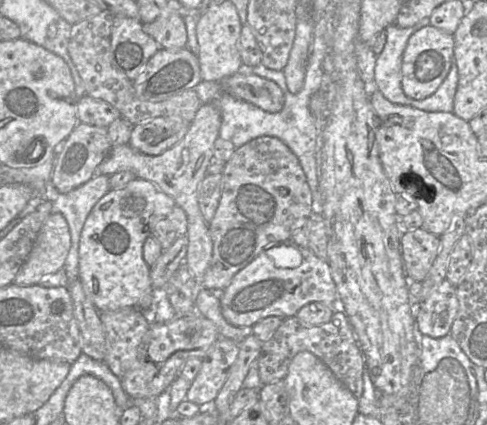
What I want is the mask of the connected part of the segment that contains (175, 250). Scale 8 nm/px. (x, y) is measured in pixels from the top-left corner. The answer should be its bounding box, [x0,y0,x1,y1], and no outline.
[150,235,188,289]

